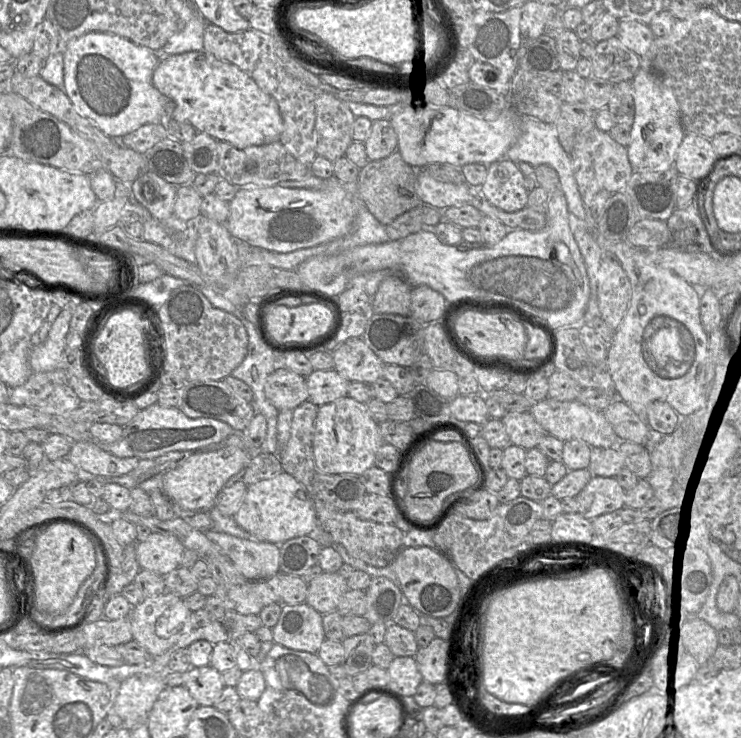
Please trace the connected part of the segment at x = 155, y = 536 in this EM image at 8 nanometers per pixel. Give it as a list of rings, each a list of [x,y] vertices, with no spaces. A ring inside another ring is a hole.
[[[152,532],[143,542],[135,543],[135,550],[141,569],[164,577],[180,567],[185,548],[173,536]]]

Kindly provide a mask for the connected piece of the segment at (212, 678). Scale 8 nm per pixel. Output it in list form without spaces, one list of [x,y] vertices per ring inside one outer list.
[[[210,665],[189,670],[184,686],[199,706],[213,706],[225,687],[221,673]]]

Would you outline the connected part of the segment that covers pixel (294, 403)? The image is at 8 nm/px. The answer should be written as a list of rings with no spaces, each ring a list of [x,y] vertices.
[[[277,368],[268,376],[264,392],[266,398],[278,411],[293,411],[308,401],[305,377],[284,368]]]

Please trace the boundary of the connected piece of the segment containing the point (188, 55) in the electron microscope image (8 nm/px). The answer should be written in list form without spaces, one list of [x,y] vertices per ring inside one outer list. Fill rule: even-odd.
[[[200,50],[162,56],[156,66],[152,82],[155,88],[171,100],[171,118],[191,124],[198,133],[206,133],[217,141],[243,149],[277,142],[283,132],[283,119],[276,100],[263,92],[256,82],[236,65],[221,61]]]

